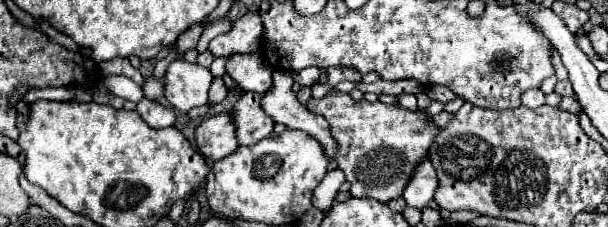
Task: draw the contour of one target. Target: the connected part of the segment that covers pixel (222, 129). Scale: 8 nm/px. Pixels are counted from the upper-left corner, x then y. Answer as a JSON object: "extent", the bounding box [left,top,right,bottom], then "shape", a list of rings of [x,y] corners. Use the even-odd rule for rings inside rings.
{"extent":[194,112,238,162],"shape":[[[228,112],[210,116],[208,120],[204,120],[194,130],[194,138],[196,138],[196,148],[200,150],[200,154],[212,162],[222,160],[226,154],[238,148],[234,124]]]}

